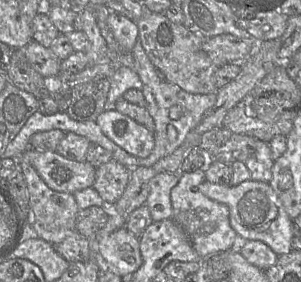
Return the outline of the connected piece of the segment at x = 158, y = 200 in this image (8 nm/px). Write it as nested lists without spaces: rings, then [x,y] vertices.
[[[162,172],[149,183],[150,191],[145,205],[154,221],[172,219],[171,191],[179,182],[179,173]]]

